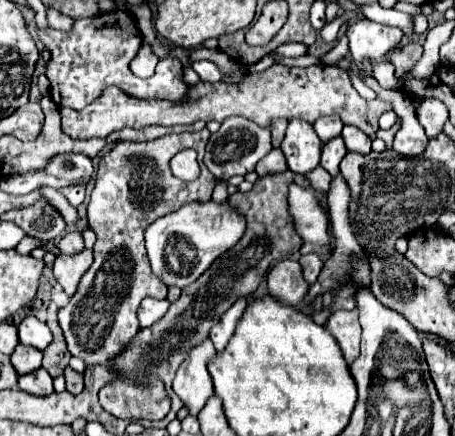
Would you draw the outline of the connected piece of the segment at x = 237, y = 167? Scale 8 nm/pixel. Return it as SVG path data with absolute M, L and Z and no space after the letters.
M229 117L221 123L221 129L211 135L205 153L205 165L219 181L227 181L233 175L247 175L249 171L253 171L255 165L271 149L271 133L267 127L259 127L245 117Z

